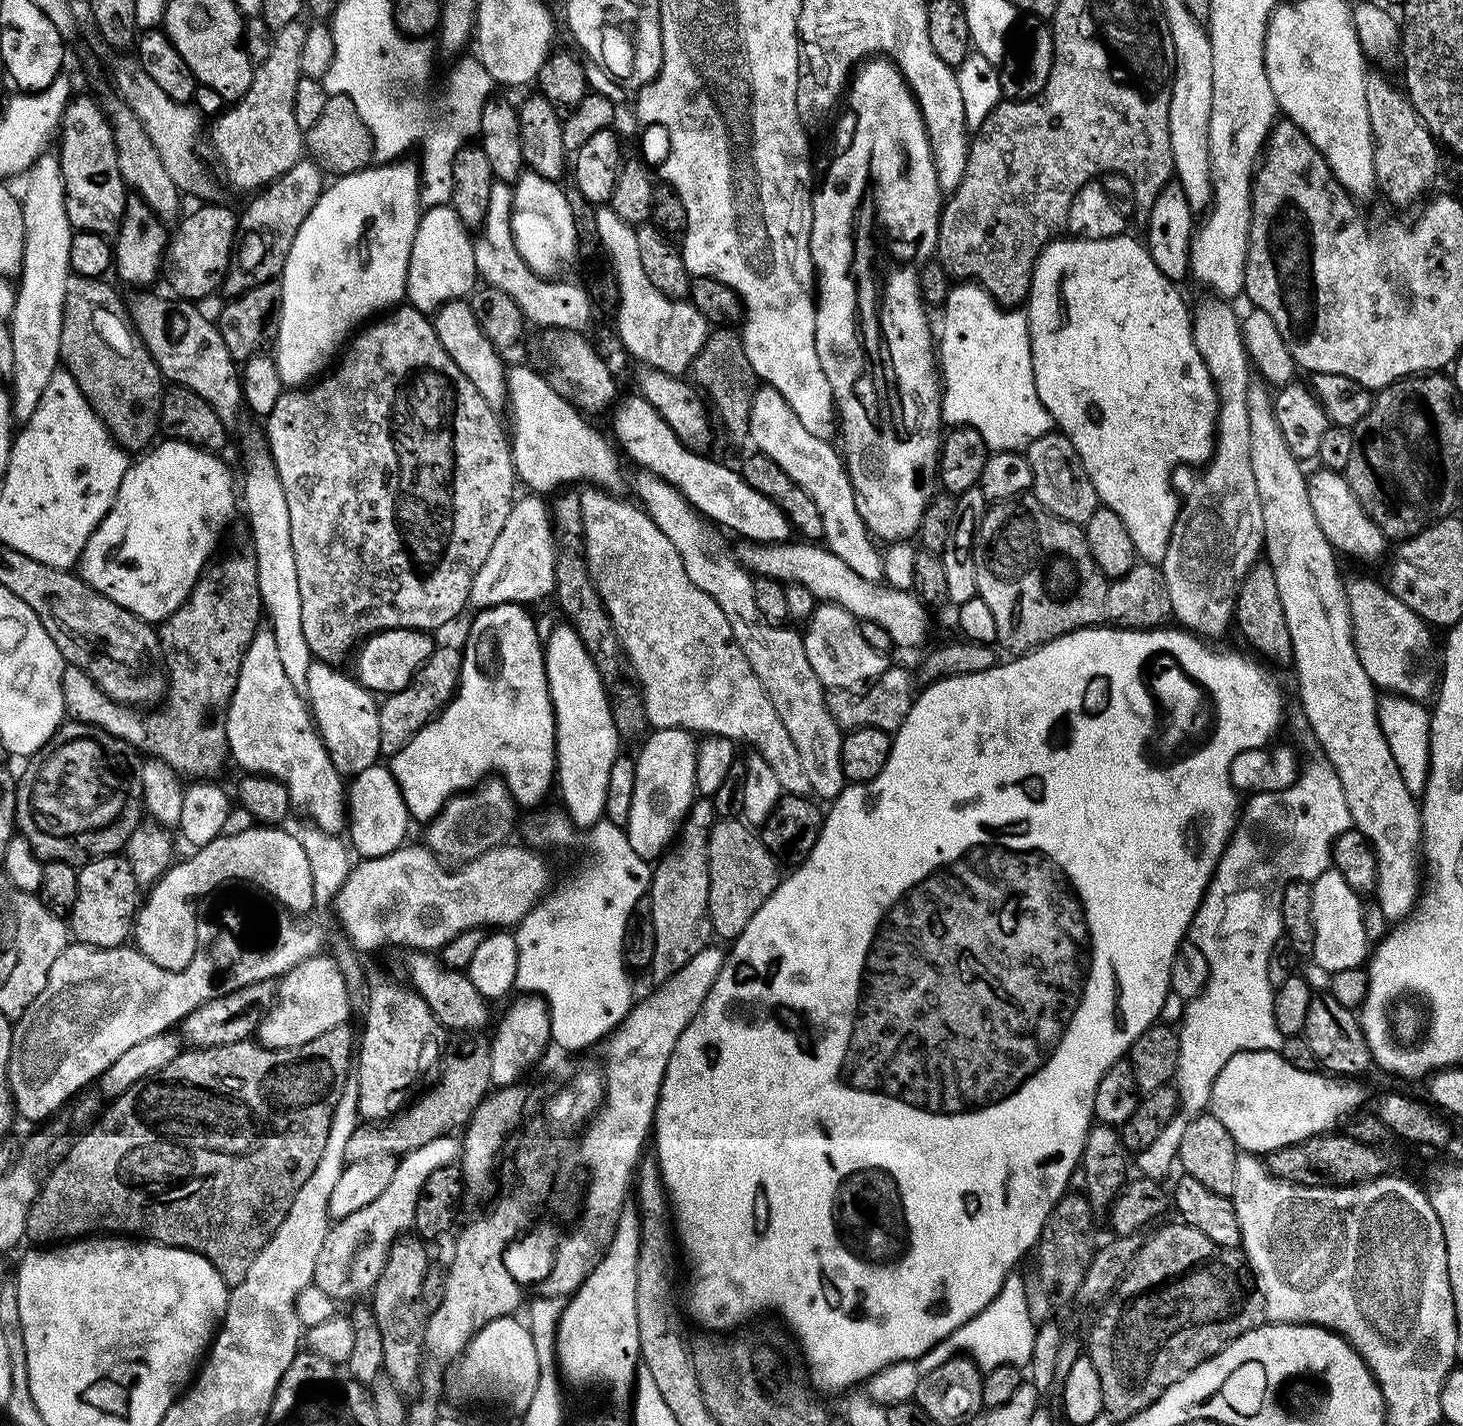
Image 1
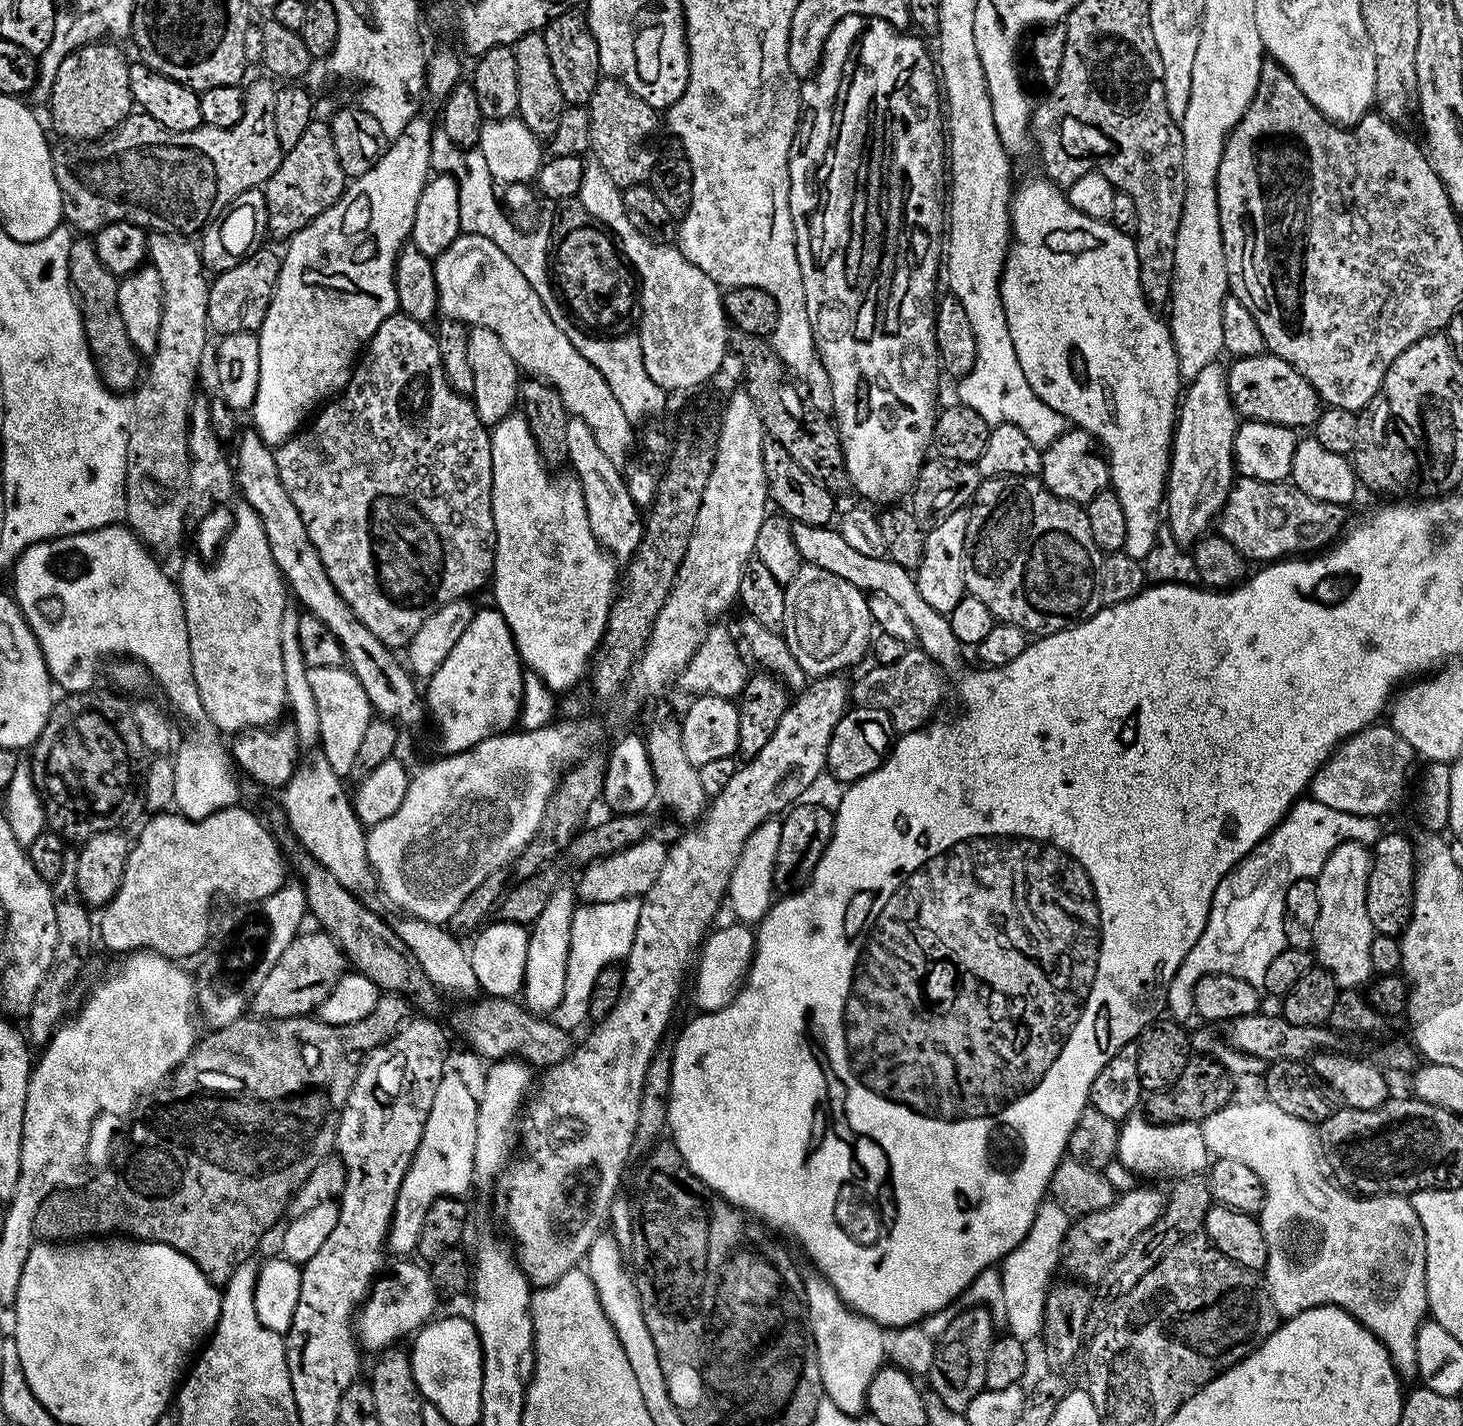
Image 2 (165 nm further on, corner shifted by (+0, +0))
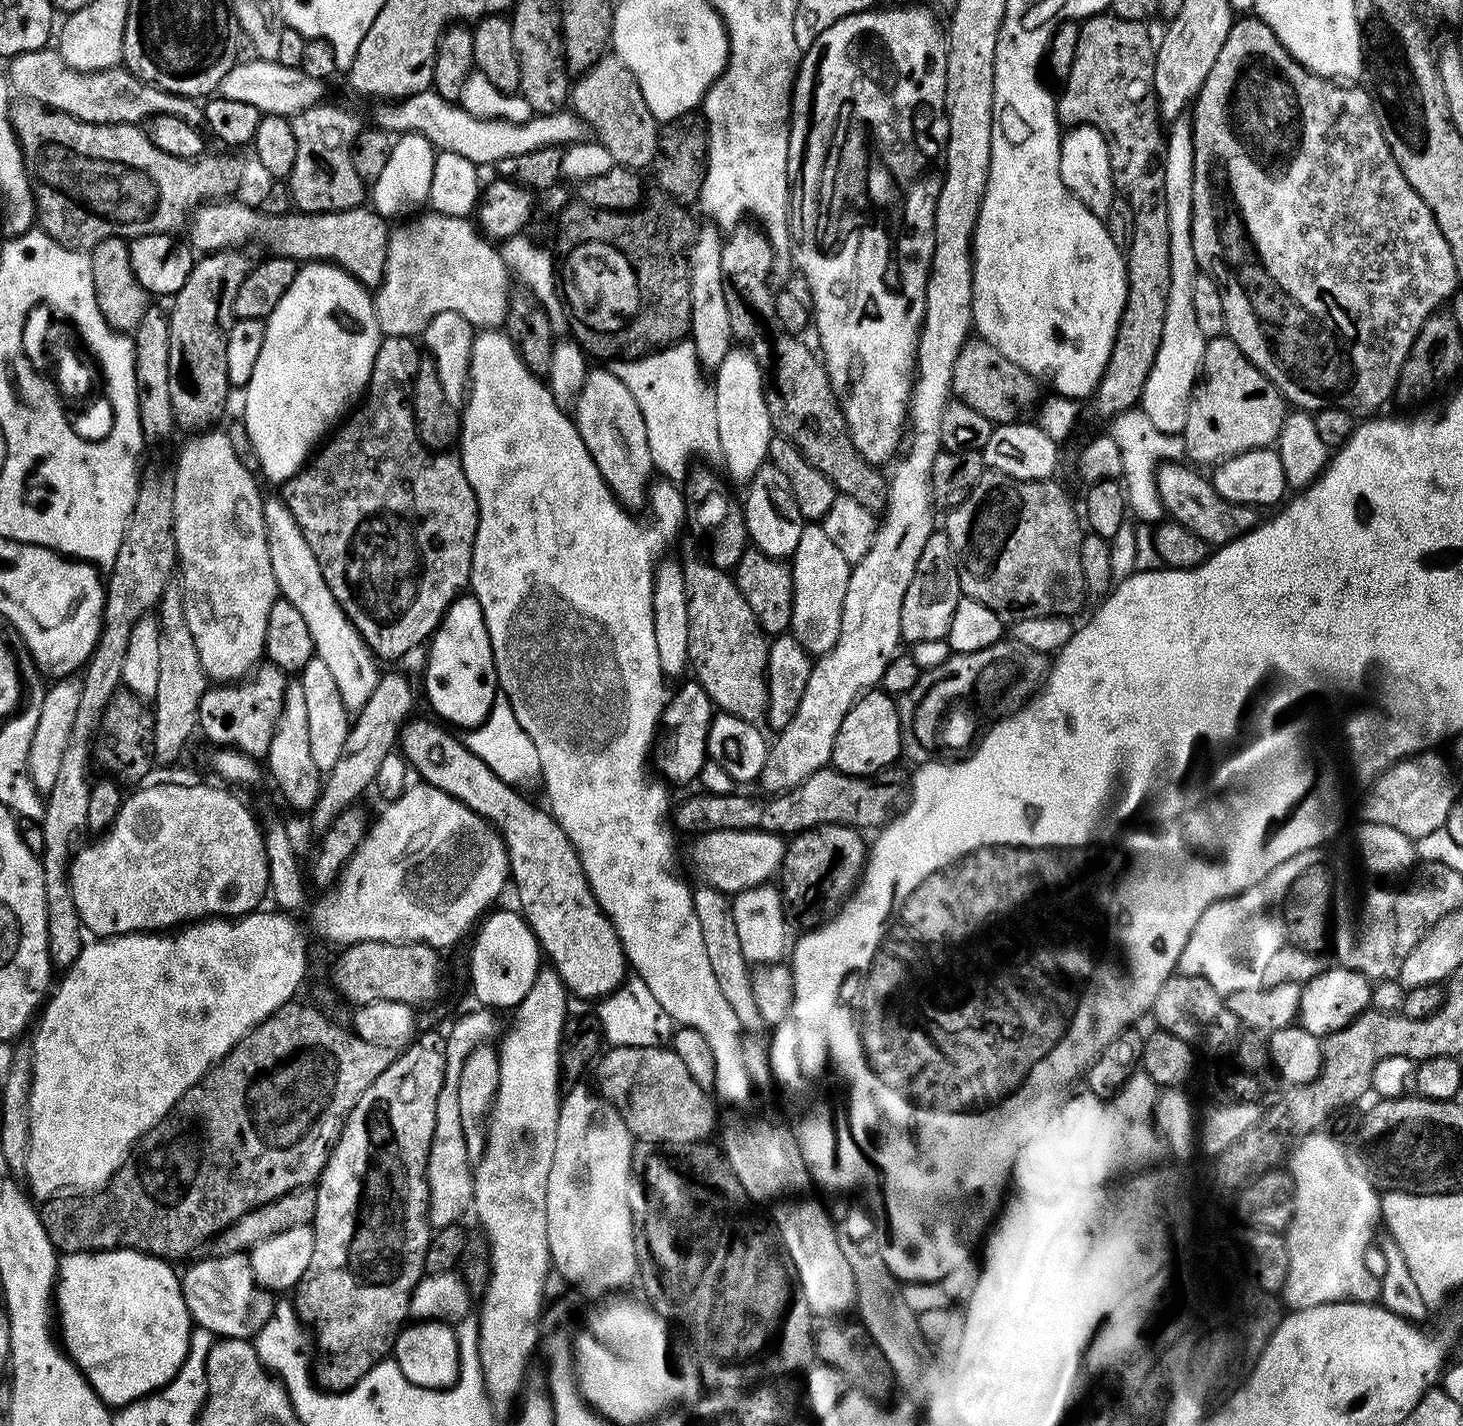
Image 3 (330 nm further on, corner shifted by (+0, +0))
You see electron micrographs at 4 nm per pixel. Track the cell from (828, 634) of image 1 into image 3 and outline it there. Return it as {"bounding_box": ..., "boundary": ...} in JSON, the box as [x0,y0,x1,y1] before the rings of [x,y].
{"bounding_box":[790,523,852,657],"boundary":[[[805,523],[798,550],[790,558],[792,570],[792,622],[790,635],[813,657],[830,651],[842,628],[842,602],[846,602],[846,582],[850,582],[852,565],[834,546],[823,523]]]}

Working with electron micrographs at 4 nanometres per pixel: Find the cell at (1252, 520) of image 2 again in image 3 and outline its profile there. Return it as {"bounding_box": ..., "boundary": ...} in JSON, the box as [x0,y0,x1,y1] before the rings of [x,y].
{"bounding_box":[1156,462,1258,546],"boundary":[[[1184,462],[1161,463],[1156,470],[1156,489],[1164,503],[1165,513],[1198,534],[1198,538],[1205,540],[1209,546],[1229,544],[1232,540],[1239,540],[1244,533],[1251,532],[1258,523],[1257,509],[1246,504],[1226,502],[1226,498],[1214,490],[1211,479],[1200,472],[1203,471]]]}

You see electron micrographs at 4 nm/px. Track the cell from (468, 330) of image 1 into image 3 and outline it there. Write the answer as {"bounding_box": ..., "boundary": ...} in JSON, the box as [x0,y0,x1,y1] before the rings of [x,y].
{"bounding_box":[187,198,390,290],"boundary":[[[221,198],[201,203],[192,213],[187,225],[187,239],[197,253],[236,250],[257,240],[269,248],[276,258],[297,262],[327,262],[346,270],[359,284],[369,290],[380,287],[384,277],[384,263],[388,249],[390,224],[371,207],[361,206],[341,212],[313,212],[305,214],[289,210],[282,216],[269,216],[259,207],[251,208],[236,198]]]}

